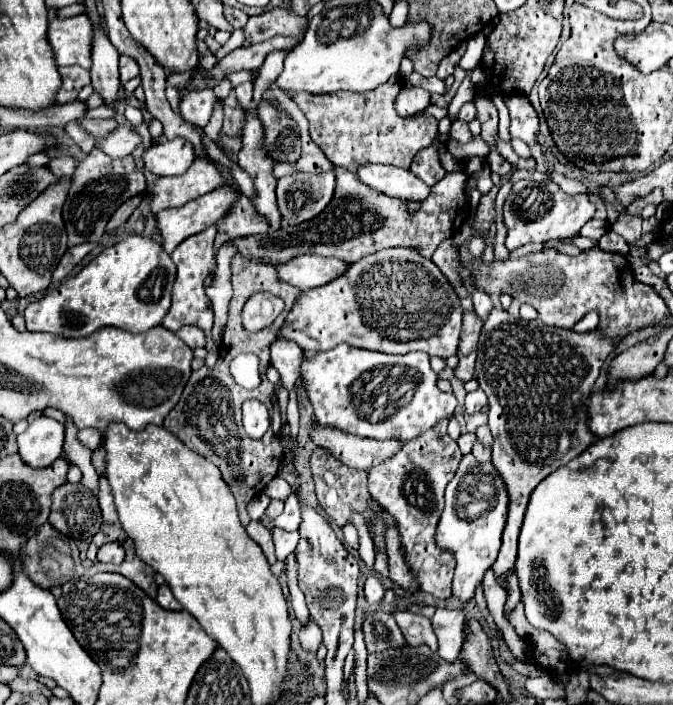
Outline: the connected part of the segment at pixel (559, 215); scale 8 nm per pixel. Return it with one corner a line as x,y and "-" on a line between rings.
521,179
513,183
511,193
503,205
503,223
507,227
505,247
509,251
523,247
527,243
547,243
557,239
567,239
579,233
579,229
593,217
595,205
587,195
567,195
555,183
537,183
531,179

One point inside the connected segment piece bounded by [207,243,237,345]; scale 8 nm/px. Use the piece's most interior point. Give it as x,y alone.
220,294

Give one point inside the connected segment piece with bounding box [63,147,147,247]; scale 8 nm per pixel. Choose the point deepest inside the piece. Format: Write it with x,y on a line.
100,184

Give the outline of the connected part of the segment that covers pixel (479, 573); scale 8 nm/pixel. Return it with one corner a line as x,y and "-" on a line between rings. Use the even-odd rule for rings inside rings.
463,455
455,477
449,481
445,491
445,511
437,525
437,545
443,549
451,549
457,559
455,579
453,579
453,595
467,605
475,589
481,585
485,571
495,563
501,533
507,521
507,487
495,467
491,463
479,463
475,457

